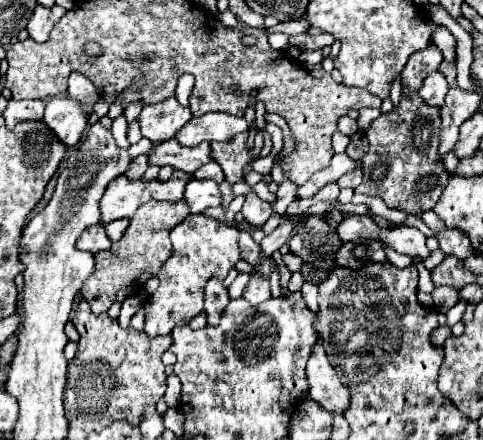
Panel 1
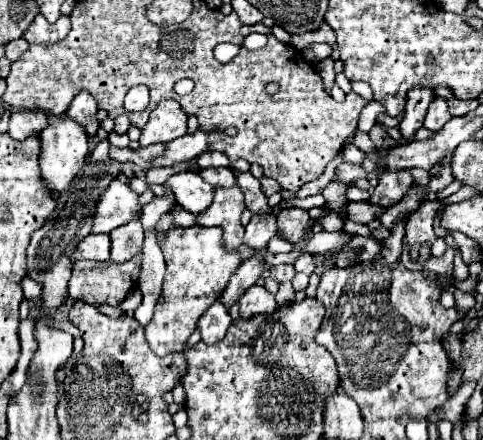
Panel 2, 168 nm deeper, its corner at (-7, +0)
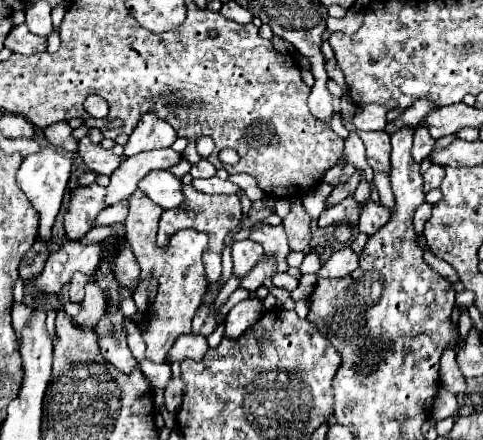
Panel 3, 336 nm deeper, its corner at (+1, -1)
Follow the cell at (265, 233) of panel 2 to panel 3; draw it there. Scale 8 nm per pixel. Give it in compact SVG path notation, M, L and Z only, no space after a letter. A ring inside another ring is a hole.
M247 238L243 242L235 242L231 248L231 254L233 254L233 274L245 276L263 256L263 246Z

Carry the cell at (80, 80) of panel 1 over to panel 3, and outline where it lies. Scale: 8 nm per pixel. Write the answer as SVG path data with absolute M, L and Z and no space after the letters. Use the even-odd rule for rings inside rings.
M65 120L47 126L45 136L53 146L59 146L65 152L77 152L79 148L79 140L73 138L73 128Z

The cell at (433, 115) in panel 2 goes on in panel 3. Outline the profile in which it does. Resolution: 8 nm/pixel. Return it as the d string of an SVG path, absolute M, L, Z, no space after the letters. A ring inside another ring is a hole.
M425 124L417 126L415 130L415 142L413 142L413 158L415 162L421 162L435 146L435 140L429 134L429 128Z

